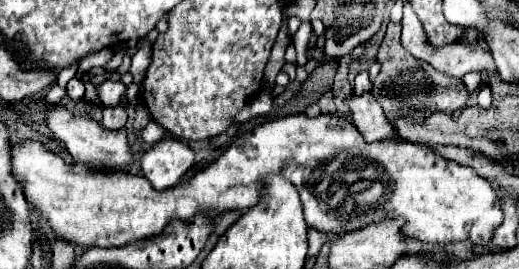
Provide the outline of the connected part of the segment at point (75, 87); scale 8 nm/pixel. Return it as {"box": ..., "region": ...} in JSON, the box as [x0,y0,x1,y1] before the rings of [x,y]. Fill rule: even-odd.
{"box":[67,77,85,99],"region":[[[76,77],[71,79],[67,84],[67,94],[72,99],[83,98],[85,94],[85,86],[83,81]]]}

